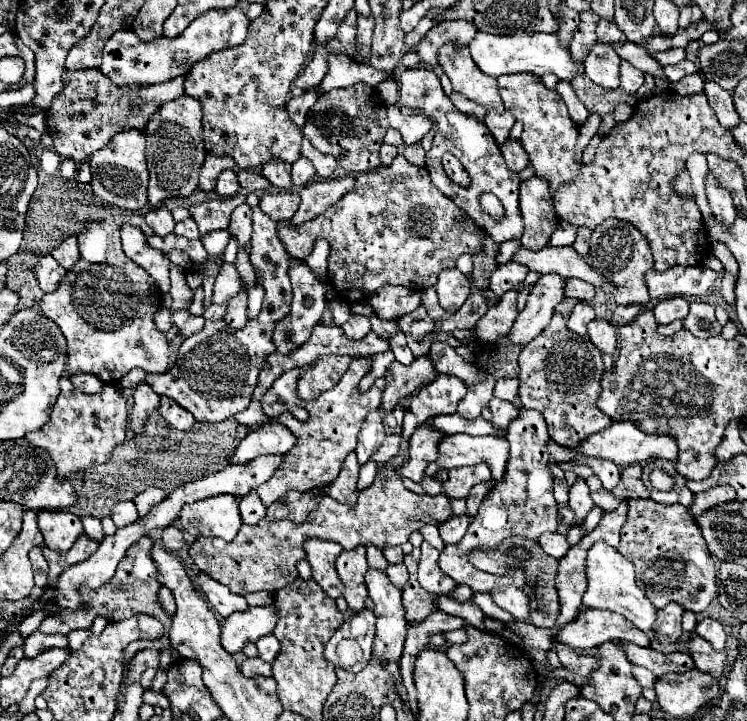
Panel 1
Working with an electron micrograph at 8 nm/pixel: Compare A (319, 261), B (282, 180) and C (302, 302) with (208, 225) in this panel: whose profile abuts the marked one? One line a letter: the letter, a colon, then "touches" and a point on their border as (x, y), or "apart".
A: apart
B: apart
C: apart

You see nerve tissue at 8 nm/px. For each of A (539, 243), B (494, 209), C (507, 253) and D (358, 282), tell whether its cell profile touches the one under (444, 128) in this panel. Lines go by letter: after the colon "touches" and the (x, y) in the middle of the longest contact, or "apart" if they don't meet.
A: touches (519, 210)
B: touches (487, 212)
C: touches (509, 240)
D: touches (446, 195)

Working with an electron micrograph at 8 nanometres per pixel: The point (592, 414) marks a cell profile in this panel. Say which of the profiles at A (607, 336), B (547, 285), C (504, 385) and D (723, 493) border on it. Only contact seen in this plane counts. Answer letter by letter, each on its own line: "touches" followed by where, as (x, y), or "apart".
A: touches (594, 345)
B: touches (542, 330)
C: touches (519, 386)
D: apart

